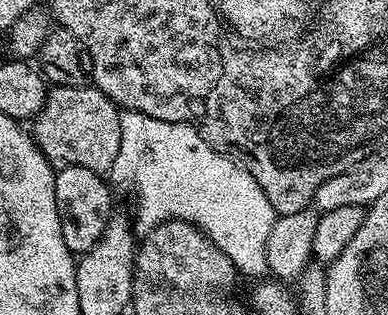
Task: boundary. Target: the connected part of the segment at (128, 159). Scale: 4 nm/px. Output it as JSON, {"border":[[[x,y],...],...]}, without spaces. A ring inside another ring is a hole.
{"border":[[[122,110],[120,152],[108,178],[115,187],[130,182],[134,189],[132,225],[139,235],[171,219],[191,222],[232,260],[239,275],[258,280],[267,273],[265,246],[276,219],[268,196],[243,166],[213,150],[191,126]]]}

